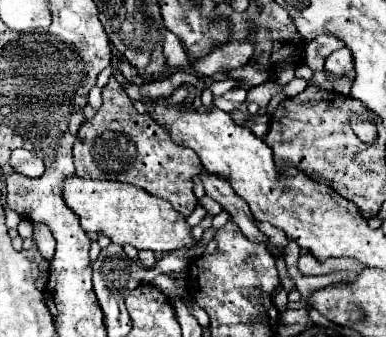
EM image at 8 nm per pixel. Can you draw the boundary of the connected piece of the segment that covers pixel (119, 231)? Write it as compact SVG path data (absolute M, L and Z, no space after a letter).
M73 174L63 180L63 200L79 216L81 228L91 236L105 234L115 244L129 244L137 250L151 250L155 254L181 246L195 246L185 218L181 218L167 200L151 196L137 186L117 180L89 180Z

